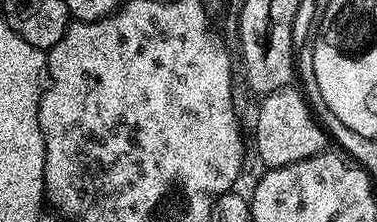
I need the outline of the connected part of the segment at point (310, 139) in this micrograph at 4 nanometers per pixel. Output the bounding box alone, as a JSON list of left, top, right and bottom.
[254,87,328,169]

